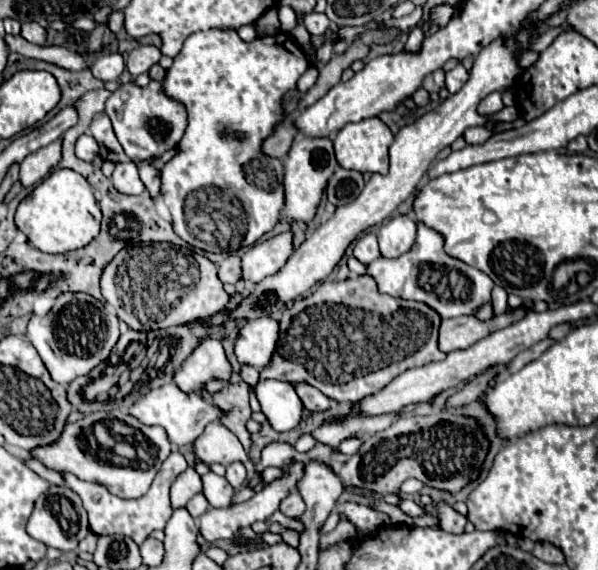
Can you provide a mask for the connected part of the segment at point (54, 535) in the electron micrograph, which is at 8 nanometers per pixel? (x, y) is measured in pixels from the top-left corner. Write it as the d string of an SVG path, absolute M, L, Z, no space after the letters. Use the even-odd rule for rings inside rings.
M42 495L36 501L32 517L28 521L28 535L42 541L46 547L54 547L60 551L74 551L78 547L78 541L84 537L84 529L78 535L74 535L72 539L66 537L58 519L52 515L52 511L46 505L46 495Z

